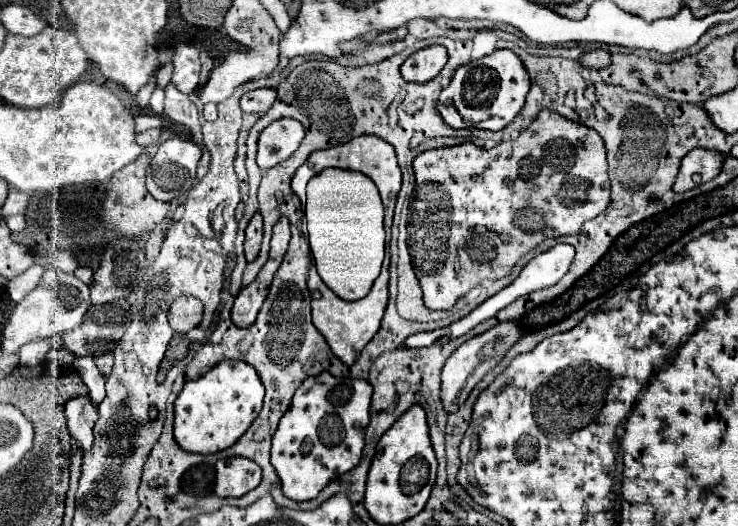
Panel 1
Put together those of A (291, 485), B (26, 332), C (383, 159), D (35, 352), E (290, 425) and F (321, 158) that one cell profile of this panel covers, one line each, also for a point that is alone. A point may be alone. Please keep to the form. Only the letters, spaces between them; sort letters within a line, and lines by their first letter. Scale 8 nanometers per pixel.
A E
B
C F
D

